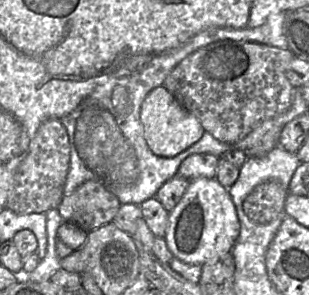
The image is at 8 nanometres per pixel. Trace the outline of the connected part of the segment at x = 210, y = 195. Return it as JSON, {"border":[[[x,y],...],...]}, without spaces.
{"border":[[[200,177],[189,181],[181,200],[169,212],[164,238],[174,257],[187,264],[202,266],[214,263],[232,251],[240,233],[240,222],[228,189],[216,178]]]}

